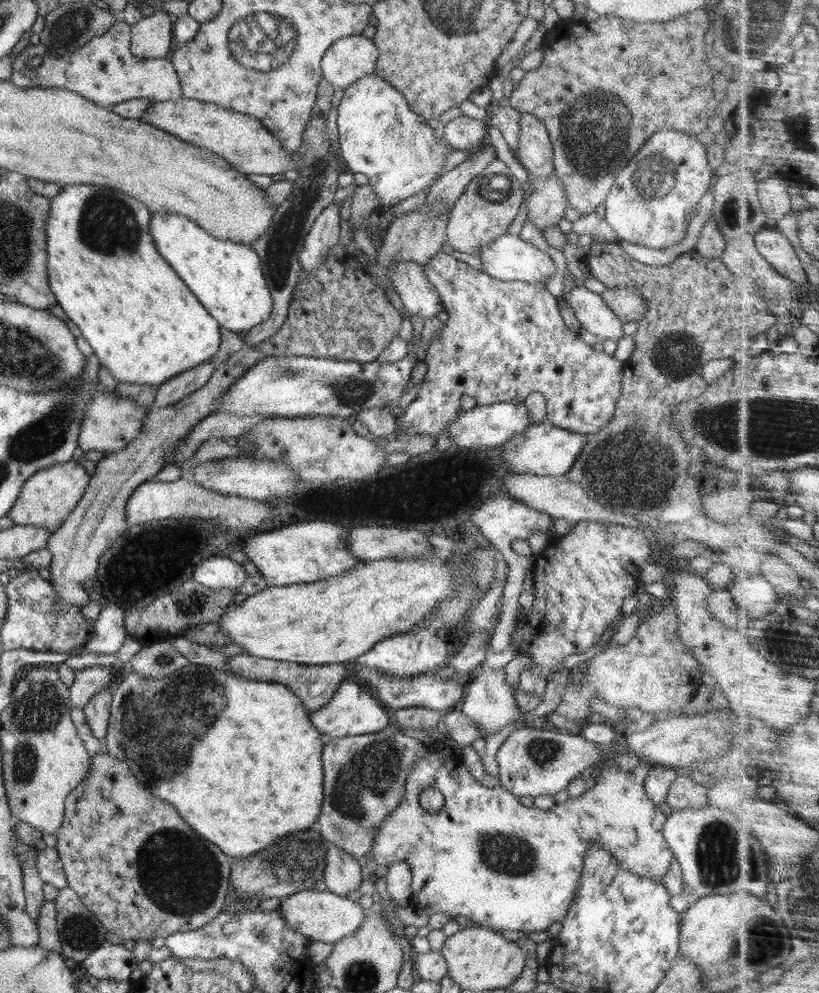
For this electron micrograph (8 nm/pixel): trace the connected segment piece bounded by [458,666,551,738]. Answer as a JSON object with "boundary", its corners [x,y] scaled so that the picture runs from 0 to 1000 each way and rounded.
{"boundary":[[[586,671],[579,678],[579,684],[574,688],[574,691],[568,695],[565,699],[565,705],[562,707],[560,714],[576,724],[579,729],[590,737],[589,743],[593,743],[596,740],[606,739],[611,737],[620,729],[630,727],[632,730],[663,730],[673,732],[673,728],[668,726],[667,722],[652,724],[652,726],[641,725],[639,717],[631,712],[629,708],[628,698],[623,689],[618,686],[618,679],[614,674],[597,674]]]}

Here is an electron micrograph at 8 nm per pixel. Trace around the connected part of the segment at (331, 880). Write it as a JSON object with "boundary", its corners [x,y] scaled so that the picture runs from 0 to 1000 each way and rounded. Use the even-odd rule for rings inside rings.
{"boundary":[[[403,850],[394,880],[400,897],[422,903],[425,898],[438,896],[444,883],[446,877],[440,874],[435,865]]]}

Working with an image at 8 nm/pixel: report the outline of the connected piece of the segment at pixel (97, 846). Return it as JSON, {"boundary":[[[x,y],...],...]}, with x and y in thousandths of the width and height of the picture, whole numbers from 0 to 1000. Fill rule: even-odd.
{"boundary":[[[120,756],[115,758],[115,761],[111,761],[110,777],[107,777],[105,785],[100,785],[100,790],[95,790],[93,795],[83,800],[79,807],[77,830],[71,835],[68,841],[71,850],[68,850],[67,854],[76,867],[83,893],[88,894],[95,904],[104,910],[105,915],[110,916],[120,924],[120,927],[131,939],[147,941],[147,943],[156,947],[184,948],[186,945],[205,945],[214,939],[238,938],[241,935],[249,934],[271,918],[274,906],[276,906],[276,900],[278,900],[278,892],[282,888],[283,868],[274,858],[269,858],[269,854],[264,854],[259,848],[242,842],[217,820],[210,810],[186,801],[181,794],[171,790],[166,782],[160,779],[156,769],[150,765],[134,761],[131,757]]]}

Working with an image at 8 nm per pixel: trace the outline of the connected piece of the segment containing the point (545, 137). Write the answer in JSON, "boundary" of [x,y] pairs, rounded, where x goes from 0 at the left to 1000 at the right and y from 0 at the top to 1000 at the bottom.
{"boundary":[[[636,114],[634,124],[634,146],[629,157],[648,177],[670,178],[678,173],[678,167],[675,147],[667,128],[647,114]]]}

